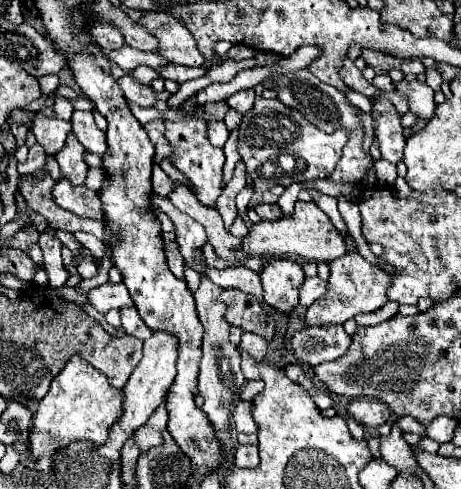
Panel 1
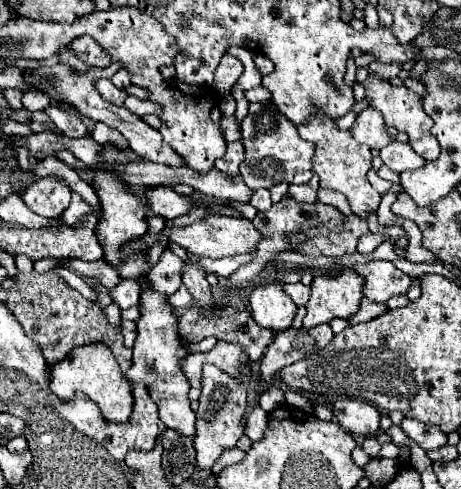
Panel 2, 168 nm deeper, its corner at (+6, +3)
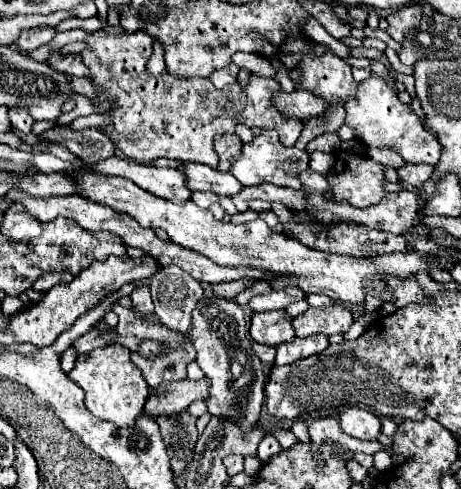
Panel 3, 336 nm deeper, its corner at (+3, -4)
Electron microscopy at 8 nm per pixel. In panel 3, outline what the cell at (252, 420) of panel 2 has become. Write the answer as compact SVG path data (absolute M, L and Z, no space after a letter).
M266 435L262 441L260 441L260 447L258 447L258 457L262 463L268 463L274 455L278 455L282 451L280 443L274 439L274 435Z

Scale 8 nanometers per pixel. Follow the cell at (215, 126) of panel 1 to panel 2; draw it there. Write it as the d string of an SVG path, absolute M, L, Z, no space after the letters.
M223 116L221 118L221 132L223 132L223 138L225 140L239 140L241 134L239 134L239 124L235 122L235 116Z

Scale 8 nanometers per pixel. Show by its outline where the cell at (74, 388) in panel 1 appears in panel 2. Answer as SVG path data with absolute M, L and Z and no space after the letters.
M89 344L89 346L79 346L73 348L61 362L57 362L51 368L51 392L57 394L59 400L67 402L75 396L75 392L83 392L89 396L101 410L101 416L107 422L125 422L131 416L133 408L133 396L131 396L131 386L129 382L121 376L119 364L115 362L113 354L105 344Z

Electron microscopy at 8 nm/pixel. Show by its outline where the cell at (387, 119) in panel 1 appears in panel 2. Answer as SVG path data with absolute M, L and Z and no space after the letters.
M391 142L379 152L379 156L383 164L389 166L393 172L413 170L425 164L425 160L409 146L409 142Z

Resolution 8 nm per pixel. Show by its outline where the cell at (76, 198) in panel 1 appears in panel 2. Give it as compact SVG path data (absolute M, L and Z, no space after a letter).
M73 192L71 204L69 204L69 208L61 214L61 218L63 218L63 222L65 222L67 226L79 226L79 224L83 224L83 218L89 216L89 214L93 214L93 206L87 204L77 192Z

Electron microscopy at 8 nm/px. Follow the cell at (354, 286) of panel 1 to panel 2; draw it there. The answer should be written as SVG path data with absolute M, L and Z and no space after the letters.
M347 266L333 274L321 274L313 278L303 326L311 328L331 322L333 318L349 318L355 314L363 298L363 284L365 278Z

